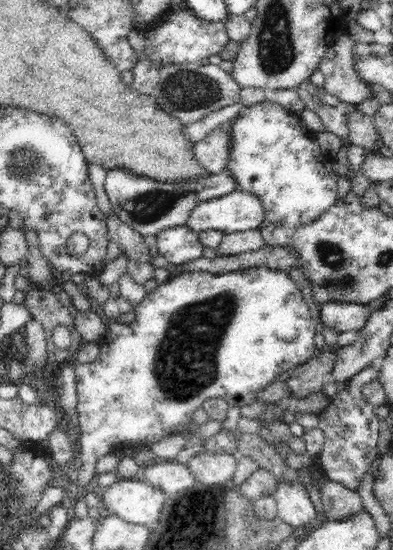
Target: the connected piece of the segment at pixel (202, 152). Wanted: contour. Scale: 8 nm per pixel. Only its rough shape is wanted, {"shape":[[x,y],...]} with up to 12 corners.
{"shape":[[234,119],[195,142],[194,160],[213,175],[230,159]]}

